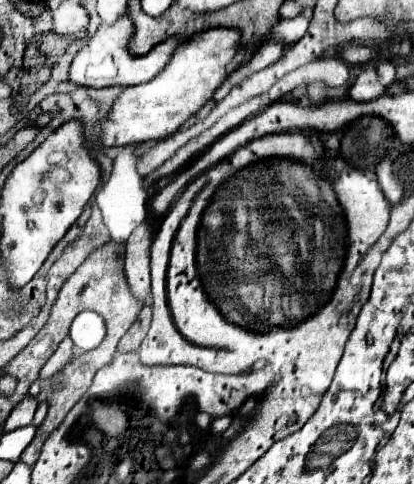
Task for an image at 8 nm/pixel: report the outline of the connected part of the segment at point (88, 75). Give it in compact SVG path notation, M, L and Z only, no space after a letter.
M129 17L119 19L113 27L101 27L95 37L75 55L71 69L69 69L69 79L77 85L89 85L89 87L109 87L109 85L139 85L151 81L169 61L175 49L185 41L183 37L171 37L151 49L147 55L131 55L129 53L129 41L133 35L133 23Z

